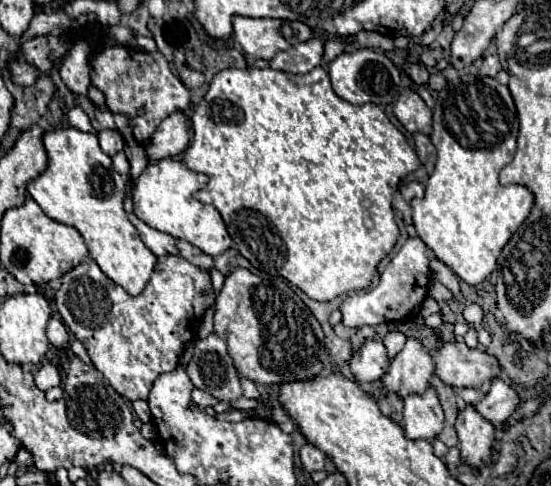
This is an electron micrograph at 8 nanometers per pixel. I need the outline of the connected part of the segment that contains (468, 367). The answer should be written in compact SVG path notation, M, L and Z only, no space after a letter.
M462 341L442 343L434 355L436 375L450 387L476 387L492 381L498 373L498 363L492 355L478 349L468 349Z

